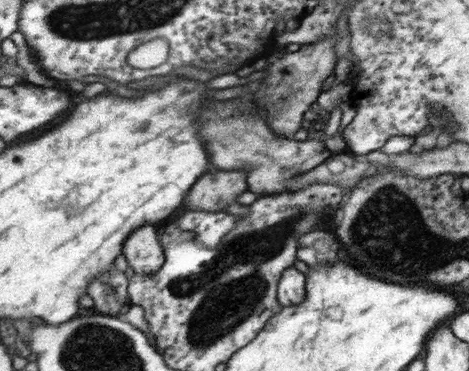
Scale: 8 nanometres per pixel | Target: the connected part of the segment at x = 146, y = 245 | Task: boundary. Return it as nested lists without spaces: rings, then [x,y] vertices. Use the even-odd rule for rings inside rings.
[[[143,226],[143,228],[139,228],[134,234],[131,234],[125,244],[124,255],[130,267],[135,273],[139,274],[155,274],[166,261],[162,242],[157,240],[157,230],[153,226]]]

